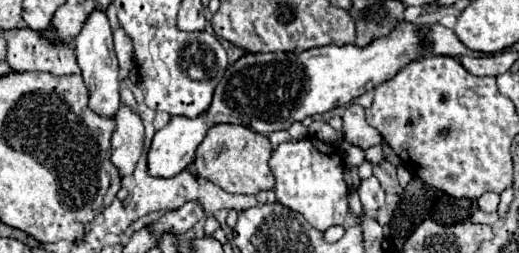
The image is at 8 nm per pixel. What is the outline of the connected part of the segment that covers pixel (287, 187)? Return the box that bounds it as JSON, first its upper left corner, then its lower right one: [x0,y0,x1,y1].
[270,137,348,231]

